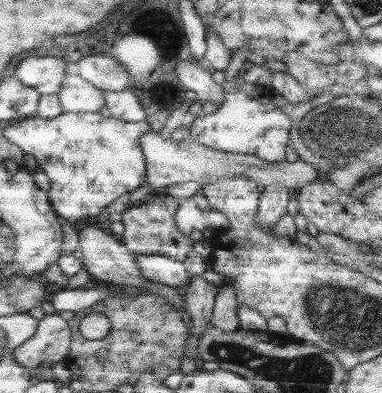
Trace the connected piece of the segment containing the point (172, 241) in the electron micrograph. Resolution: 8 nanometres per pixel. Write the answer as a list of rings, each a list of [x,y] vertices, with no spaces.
[[[157,194],[147,201],[126,208],[121,213],[124,232],[119,237],[120,242],[135,256],[163,255],[171,256],[172,259],[183,262],[188,253],[193,250],[194,241],[177,228],[174,216],[178,211],[178,206],[179,199],[165,194]]]

